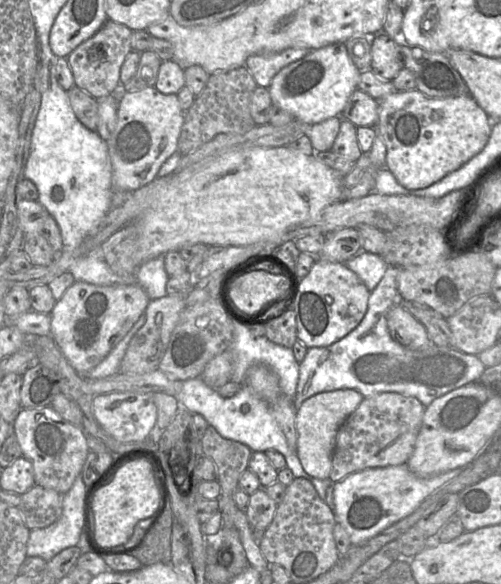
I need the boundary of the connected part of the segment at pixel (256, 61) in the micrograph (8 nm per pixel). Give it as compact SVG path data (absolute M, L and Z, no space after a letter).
M288 48L278 53L253 54L247 58L245 65L258 85L269 87L281 69L305 57L310 51L307 48Z

